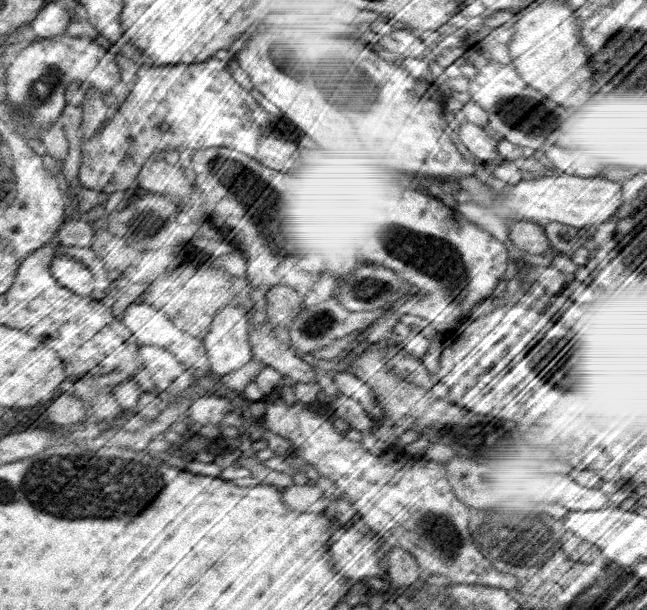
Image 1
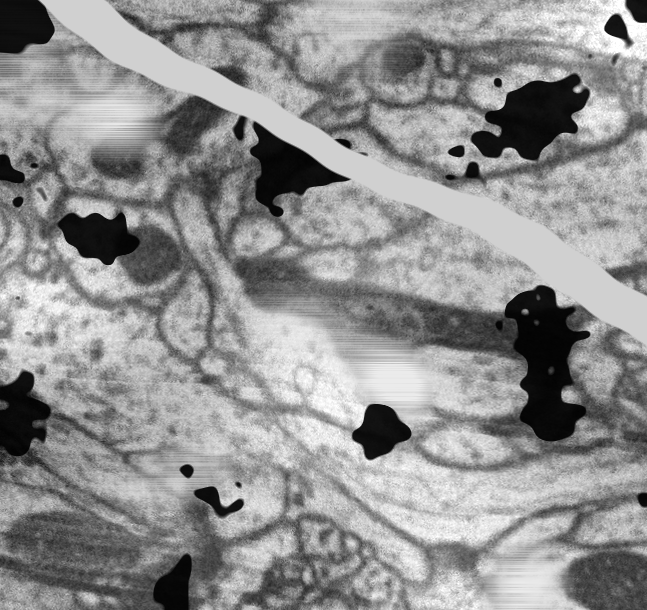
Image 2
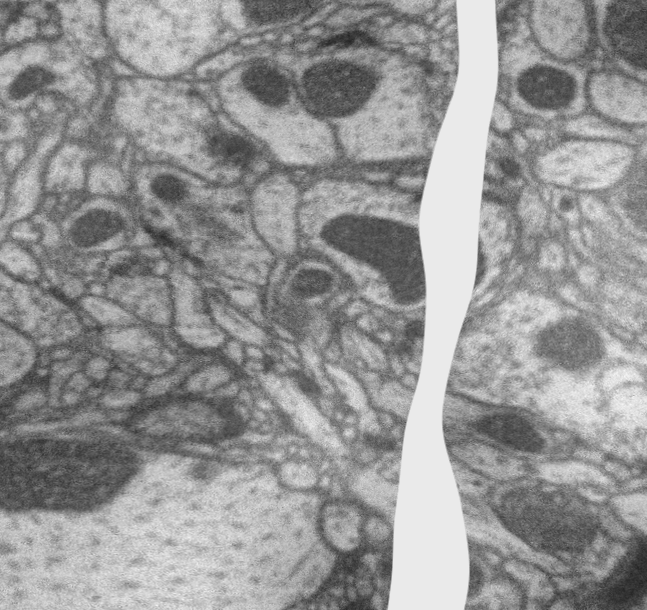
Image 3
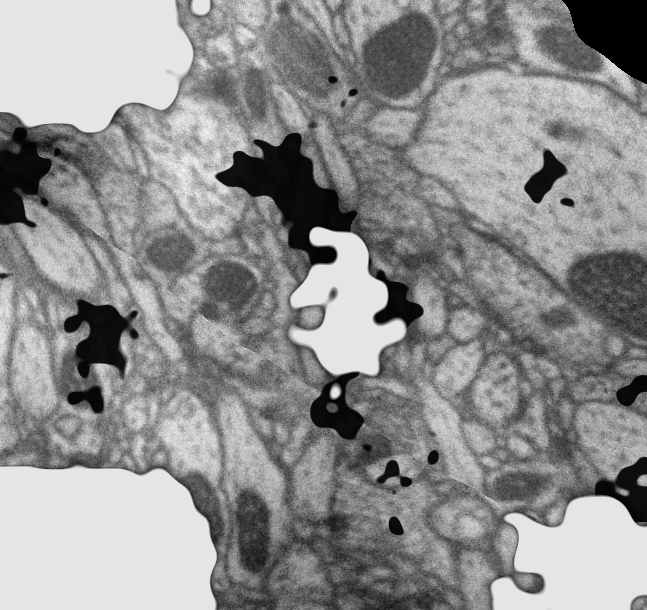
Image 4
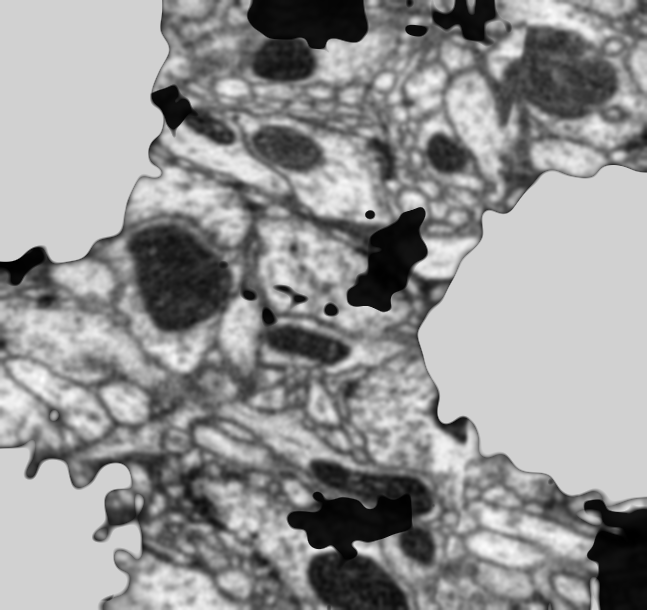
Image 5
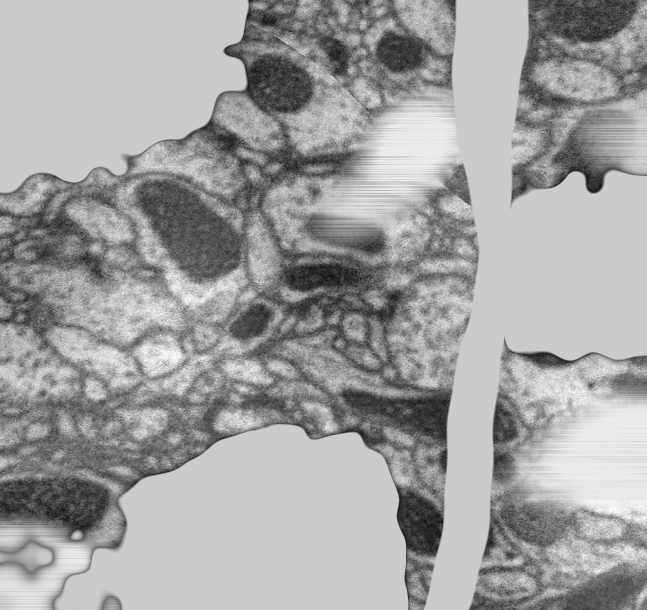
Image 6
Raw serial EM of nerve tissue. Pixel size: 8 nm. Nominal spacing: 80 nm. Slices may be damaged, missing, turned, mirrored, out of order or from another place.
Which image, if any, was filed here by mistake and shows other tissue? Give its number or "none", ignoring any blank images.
2

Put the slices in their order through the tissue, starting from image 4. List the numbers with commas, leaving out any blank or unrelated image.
4, 3, 1, 6, 5

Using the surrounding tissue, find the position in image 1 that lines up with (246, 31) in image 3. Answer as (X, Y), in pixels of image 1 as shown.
(268, 10)

